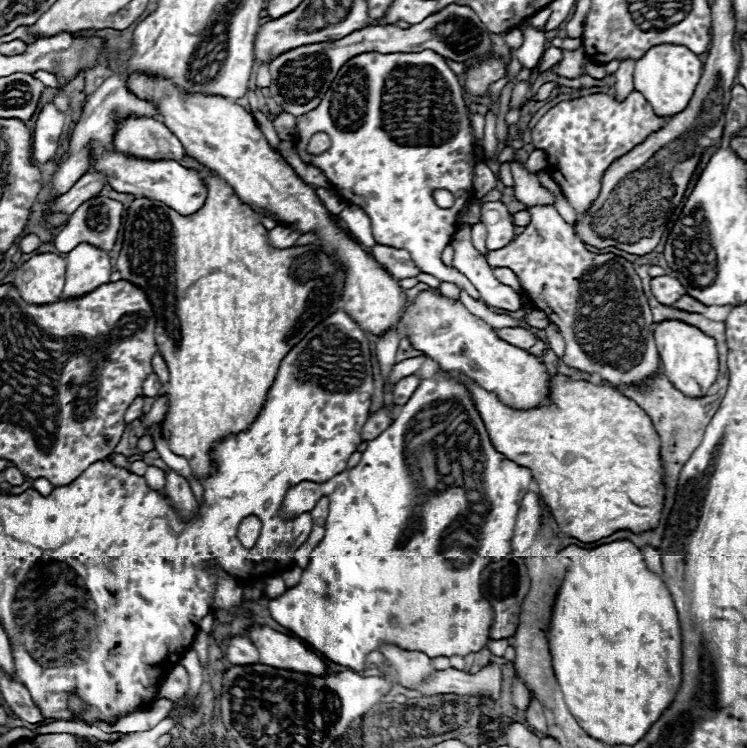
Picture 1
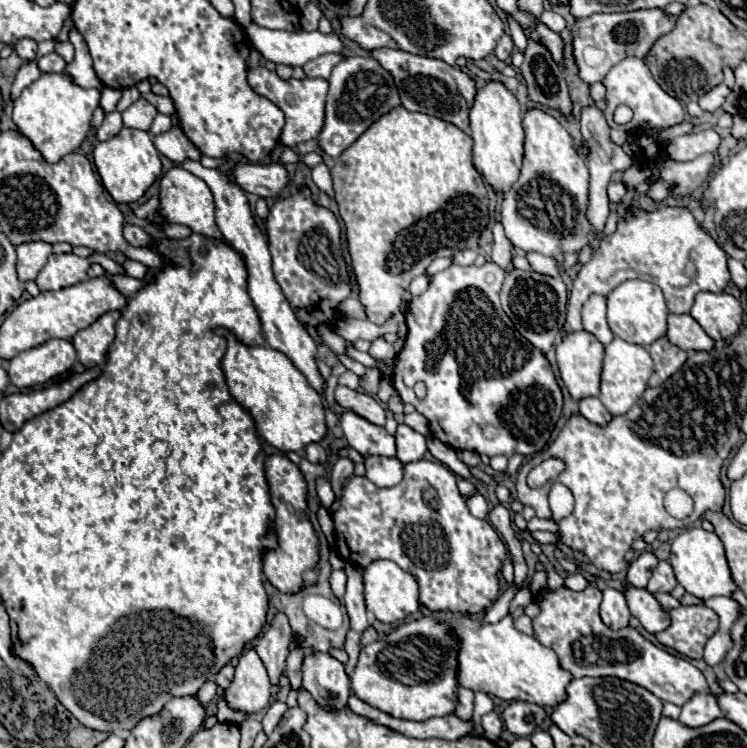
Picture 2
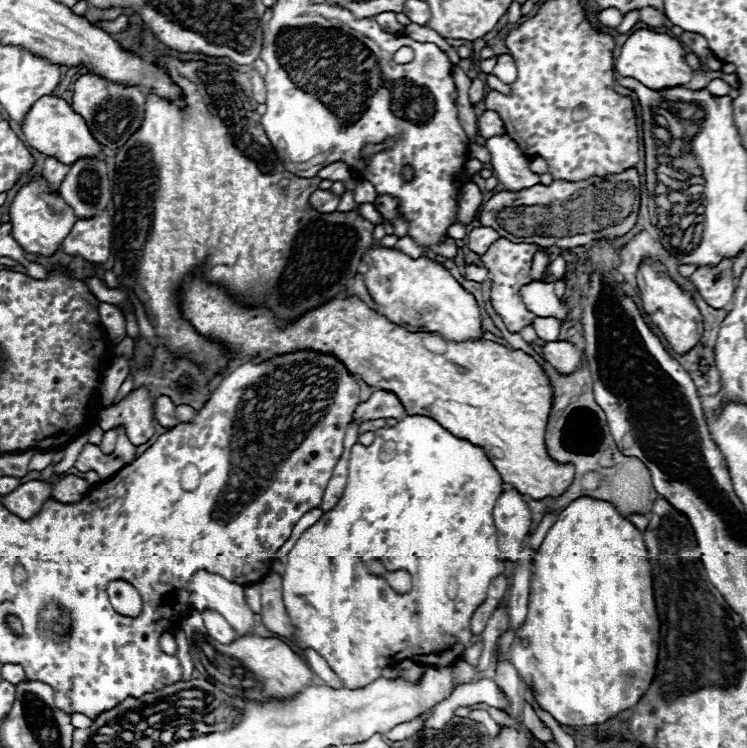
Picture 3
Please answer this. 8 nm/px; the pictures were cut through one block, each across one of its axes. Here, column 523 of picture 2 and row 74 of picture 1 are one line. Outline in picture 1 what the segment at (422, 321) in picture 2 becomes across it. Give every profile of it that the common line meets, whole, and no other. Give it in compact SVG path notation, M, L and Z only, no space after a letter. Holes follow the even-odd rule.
M364 52L364 54L358 54L354 58L350 58L336 74L336 78L332 80L330 84L330 90L322 96L320 104L298 116L296 118L296 152L298 156L302 158L304 164L312 164L316 168L322 170L322 174L338 188L340 196L346 198L348 202L360 206L366 210L366 214L370 216L370 222L372 222L372 236L378 244L386 244L386 246L392 246L392 248L404 248L410 252L412 256L412 262L422 270L422 272L428 272L428 274L434 274L440 282L452 282L460 288L464 288L472 298L478 298L478 290L468 282L466 276L462 276L456 268L450 268L450 266L444 266L442 260L440 260L440 254L442 250L452 242L452 236L456 234L458 226L460 226L460 220L458 220L458 214L460 210L472 200L474 196L474 130L472 130L472 124L470 124L470 112L466 108L466 102L464 102L464 96L462 96L462 86L458 82L458 76L450 70L450 66L446 64L446 60L442 56L438 56L436 52L394 52L394 54L380 54L380 52ZM316 132L328 132L330 134L330 148L328 152L322 152L318 156L312 156L306 152L306 144L310 140L312 134ZM436 188L444 188L448 192L454 194L454 206L452 208L438 208L434 198L432 198L432 190Z

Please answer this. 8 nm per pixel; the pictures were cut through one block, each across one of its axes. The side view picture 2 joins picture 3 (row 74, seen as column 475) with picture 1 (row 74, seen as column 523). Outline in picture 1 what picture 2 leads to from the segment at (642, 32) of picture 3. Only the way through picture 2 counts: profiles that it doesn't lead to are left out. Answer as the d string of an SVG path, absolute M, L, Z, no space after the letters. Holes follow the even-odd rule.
M680 44L652 46L634 68L634 90L638 90L660 116L674 116L686 108L702 74L702 62L694 52Z

